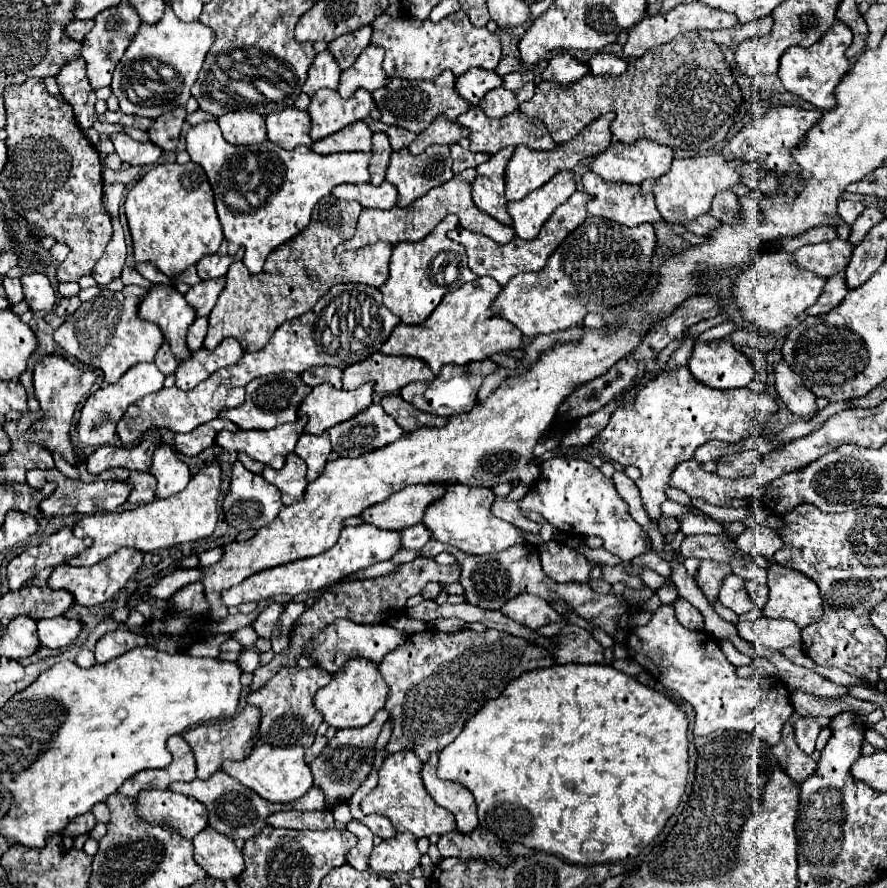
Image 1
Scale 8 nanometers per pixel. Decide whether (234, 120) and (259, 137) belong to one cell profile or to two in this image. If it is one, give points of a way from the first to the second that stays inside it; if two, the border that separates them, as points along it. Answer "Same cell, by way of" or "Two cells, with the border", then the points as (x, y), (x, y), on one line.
Same cell, by way of (255, 139)

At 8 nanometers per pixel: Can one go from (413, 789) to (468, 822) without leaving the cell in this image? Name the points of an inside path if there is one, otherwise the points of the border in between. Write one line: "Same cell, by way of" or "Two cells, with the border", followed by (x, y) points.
Two cells, with the border (423, 762), (420, 772), (423, 785), (437, 805), (444, 807), (454, 815), (456, 830)

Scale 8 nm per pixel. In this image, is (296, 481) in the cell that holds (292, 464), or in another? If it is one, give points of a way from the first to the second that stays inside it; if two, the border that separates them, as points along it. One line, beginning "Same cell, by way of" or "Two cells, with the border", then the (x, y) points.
Same cell, by way of (293, 473)

